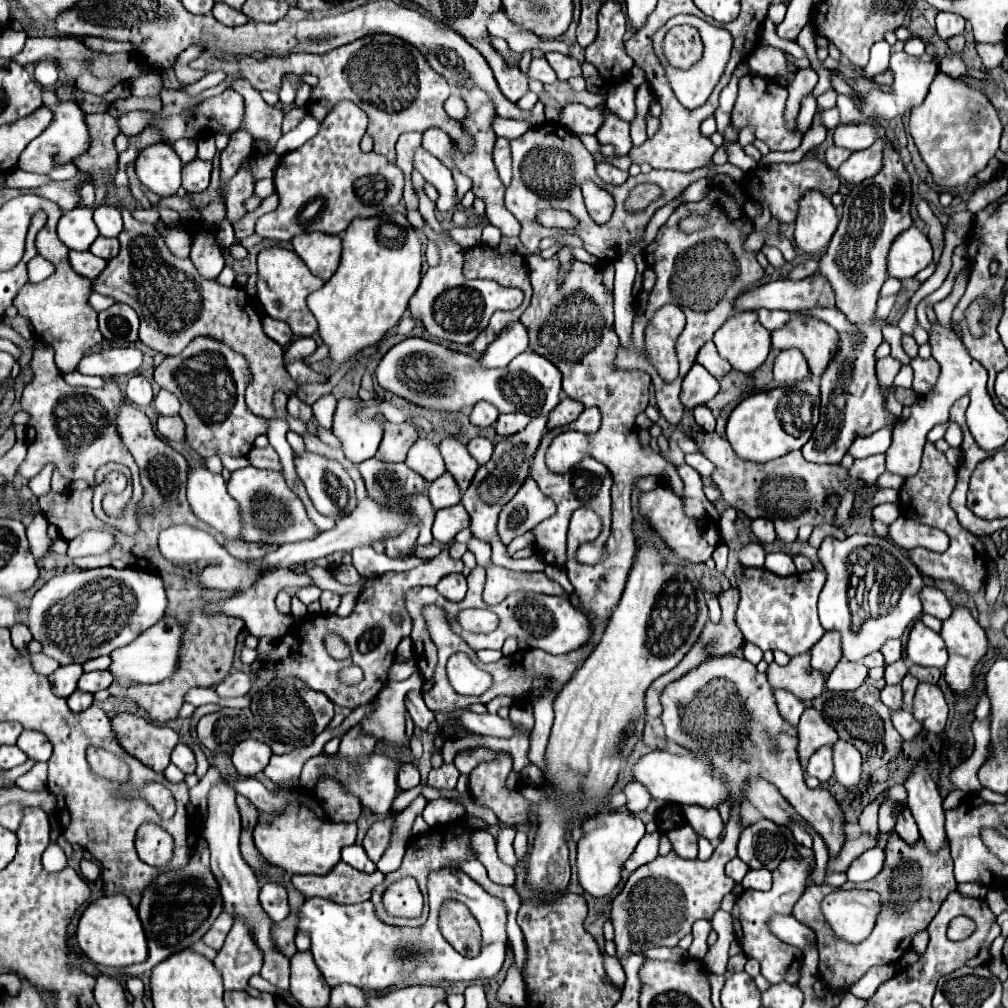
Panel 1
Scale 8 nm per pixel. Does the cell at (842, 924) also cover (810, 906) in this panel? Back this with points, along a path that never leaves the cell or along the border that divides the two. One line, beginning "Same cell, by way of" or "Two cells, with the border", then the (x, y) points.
Two cells, with the border (827, 896), (824, 897), (821, 910), (829, 926), (833, 929), (835, 936), (841, 937), (844, 941), (853, 944), (858, 944), (866, 939)

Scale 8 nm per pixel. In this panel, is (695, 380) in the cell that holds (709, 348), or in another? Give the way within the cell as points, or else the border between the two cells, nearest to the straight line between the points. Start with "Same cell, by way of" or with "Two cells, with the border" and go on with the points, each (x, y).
Two cells, with the border (697, 362), (700, 365), (702, 365), (703, 368), (706, 368), (707, 372), (711, 373), (711, 376), (714, 376), (716, 377), (716, 379), (719, 380)

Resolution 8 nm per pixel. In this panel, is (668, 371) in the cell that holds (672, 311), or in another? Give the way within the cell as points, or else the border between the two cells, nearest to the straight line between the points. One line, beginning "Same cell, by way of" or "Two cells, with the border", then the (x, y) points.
Same cell, by way of (662, 322)

